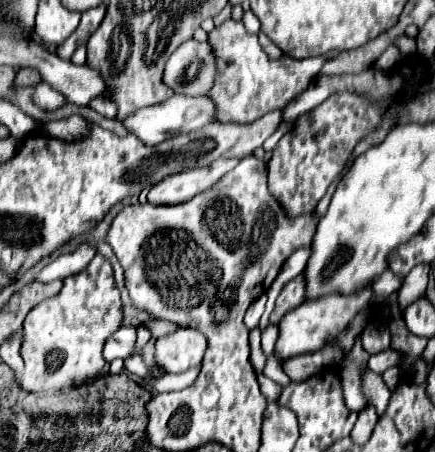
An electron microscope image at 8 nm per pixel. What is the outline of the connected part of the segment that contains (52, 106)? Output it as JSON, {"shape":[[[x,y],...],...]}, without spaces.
{"shape":[[[41,82],[33,90],[33,104],[37,108],[41,108],[41,110],[55,112],[55,110],[59,110],[59,108],[63,108],[67,104],[67,98],[61,92],[53,90],[49,84]]]}

